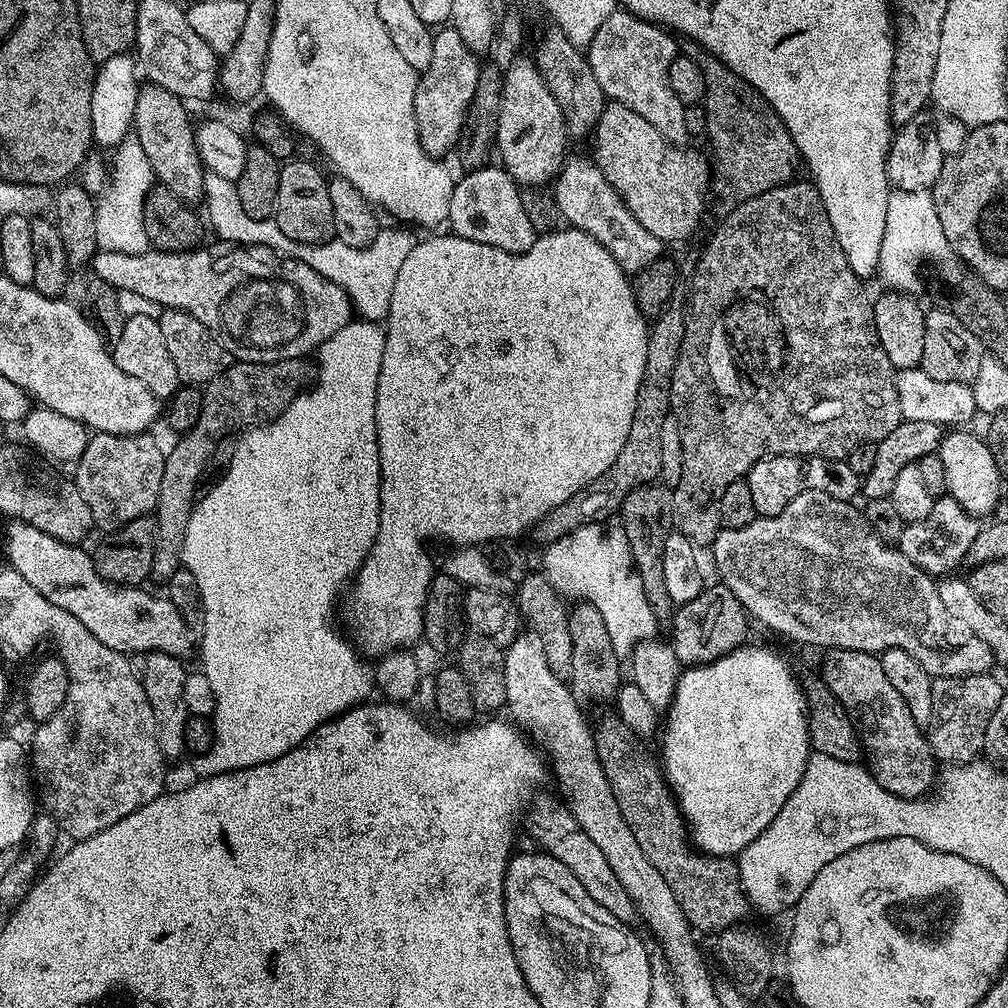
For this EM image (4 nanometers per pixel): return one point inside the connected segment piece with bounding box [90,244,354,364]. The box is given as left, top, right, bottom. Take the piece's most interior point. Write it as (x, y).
(263, 306)

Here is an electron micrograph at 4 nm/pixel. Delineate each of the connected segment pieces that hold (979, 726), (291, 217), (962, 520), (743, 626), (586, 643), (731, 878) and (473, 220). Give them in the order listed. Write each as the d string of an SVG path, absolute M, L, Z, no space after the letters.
M992 674L942 676L933 679L932 716L926 725L926 735L937 761L948 766L968 764L985 751L986 726L990 718L994 718L994 710L998 710L998 702L1002 702L1004 691L1005 685L1000 685Z
M293 158L281 167L274 219L294 242L322 244L335 237L334 206L330 206L328 180L308 160Z
M947 494L933 499L930 514L926 518L905 523L900 531L898 547L914 566L918 566L933 578L942 578L952 574L956 567L968 559L970 546L974 546L974 538L978 538L982 524L977 517L971 516L953 496Z
M705 587L704 591L698 594L698 598L690 598L690 602L679 605L671 617L670 643L674 654L680 659L681 665L709 664L730 654L749 639L750 617L748 613L740 605L738 598L734 598L734 594L729 588L715 587Z
M576 602L571 605L568 621L570 622L570 646L574 646L570 687L574 698L581 705L588 706L591 700L608 700L615 697L622 683L620 677L621 657L614 650L614 642L606 631L606 622L593 604Z
M615 714L602 717L597 724L595 721L592 737L602 770L622 810L622 818L626 818L626 826L630 826L638 846L642 846L646 858L650 858L650 863L670 886L688 923L697 933L711 934L739 925L743 921L740 919L750 912L748 898L740 885L739 867L728 858L709 856L699 850L688 852L690 840L686 835L684 814L665 781L663 771L655 763L652 765L647 754L640 749L641 741Z
M485 166L465 171L464 177L457 179L452 185L452 197L450 198L450 214L447 223L452 224L451 231L462 238L470 238L470 242L482 242L486 246L494 246L498 250L507 252L525 252L534 246L538 233L526 218L525 209L522 206L521 185L517 184L509 172L503 167Z

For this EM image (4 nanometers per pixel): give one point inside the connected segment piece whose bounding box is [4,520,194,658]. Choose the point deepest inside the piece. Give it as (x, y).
(125, 618)

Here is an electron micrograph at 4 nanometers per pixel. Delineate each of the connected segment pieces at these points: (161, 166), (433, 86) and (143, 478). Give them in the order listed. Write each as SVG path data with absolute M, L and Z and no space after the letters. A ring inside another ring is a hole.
M151 82L145 83L138 94L132 126L142 150L146 150L155 183L159 187L168 188L170 194L174 194L174 198L178 198L183 204L196 206L200 196L202 200L205 195L206 169L196 152L194 126L188 122L188 114L184 108L185 101L170 94L170 90L162 90L162 86Z
M444 26L434 35L434 55L430 57L430 66L419 73L414 94L414 118L418 122L418 138L428 151L429 157L444 158L447 152L457 147L460 142L460 131L464 129L464 118L468 115L468 107L474 98L474 90L478 90L478 78L482 67L477 53L472 52L462 40L462 34L451 26Z
M97 432L91 437L82 454L82 458L75 465L74 483L82 494L86 506L90 506L93 525L97 529L104 528L105 533L115 532L117 528L134 522L134 518L149 515L158 502L158 486L162 486L162 470L166 452L152 434L138 436L119 436Z

